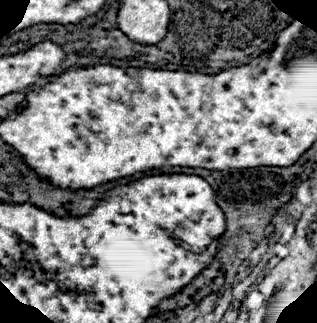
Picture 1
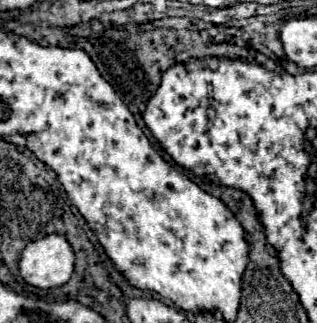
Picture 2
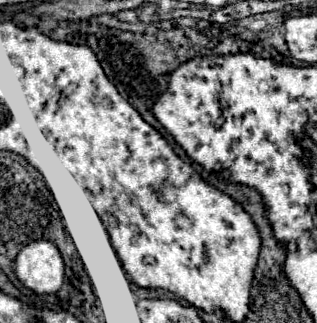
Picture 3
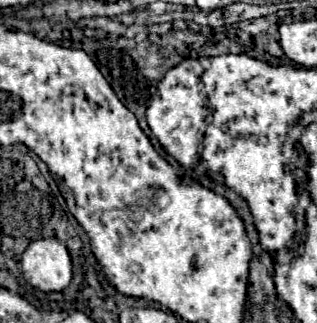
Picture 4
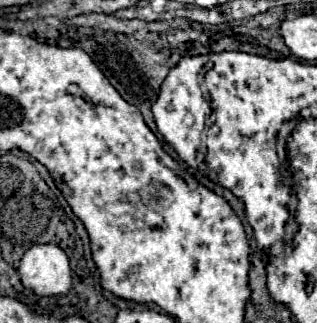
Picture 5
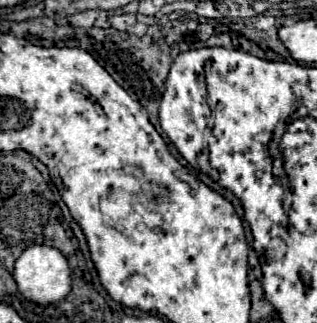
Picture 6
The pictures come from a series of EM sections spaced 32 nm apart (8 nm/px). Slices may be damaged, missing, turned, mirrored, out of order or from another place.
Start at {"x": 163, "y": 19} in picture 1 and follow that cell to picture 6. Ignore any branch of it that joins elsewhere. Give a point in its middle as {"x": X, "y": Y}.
{"x": 41, "y": 273}

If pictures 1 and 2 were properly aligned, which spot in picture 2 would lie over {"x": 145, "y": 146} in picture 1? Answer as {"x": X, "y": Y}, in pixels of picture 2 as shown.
{"x": 152, "y": 182}

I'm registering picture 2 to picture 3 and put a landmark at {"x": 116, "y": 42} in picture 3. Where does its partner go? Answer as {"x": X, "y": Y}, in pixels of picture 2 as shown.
{"x": 110, "y": 41}

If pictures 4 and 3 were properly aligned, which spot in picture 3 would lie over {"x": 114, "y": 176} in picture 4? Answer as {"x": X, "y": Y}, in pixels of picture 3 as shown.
{"x": 126, "y": 169}

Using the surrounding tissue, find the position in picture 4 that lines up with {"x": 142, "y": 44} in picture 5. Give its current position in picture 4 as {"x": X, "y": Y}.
{"x": 142, "y": 46}

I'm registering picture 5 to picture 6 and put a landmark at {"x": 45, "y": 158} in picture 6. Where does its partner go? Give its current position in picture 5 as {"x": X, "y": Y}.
{"x": 42, "y": 158}

